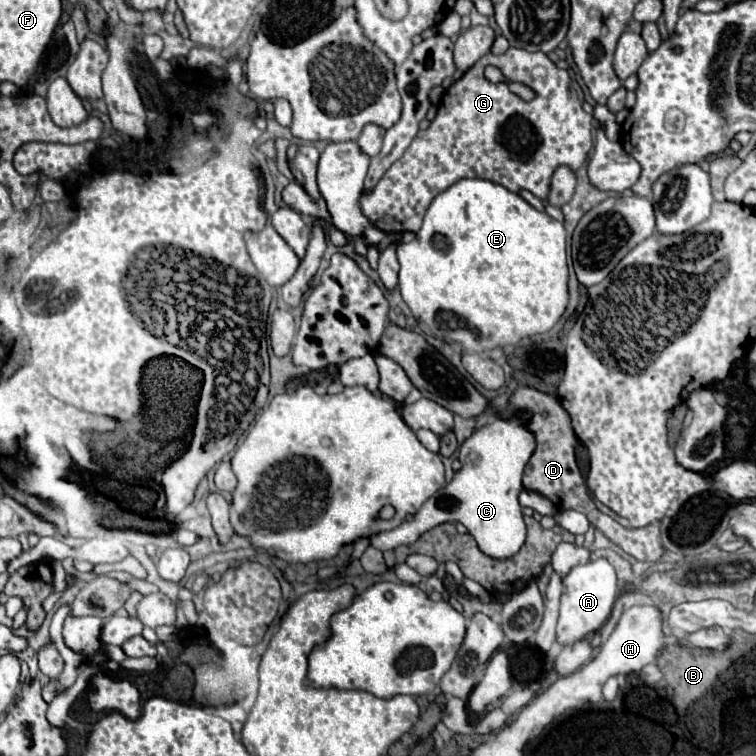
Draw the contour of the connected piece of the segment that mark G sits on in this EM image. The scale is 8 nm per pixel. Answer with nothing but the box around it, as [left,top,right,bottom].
[359,47,593,233]

